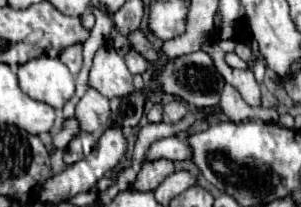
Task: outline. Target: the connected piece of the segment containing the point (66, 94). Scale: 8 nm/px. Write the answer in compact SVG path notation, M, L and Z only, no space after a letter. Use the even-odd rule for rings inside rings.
M40 56L18 66L20 90L30 98L62 110L62 106L74 96L74 74L58 60Z

